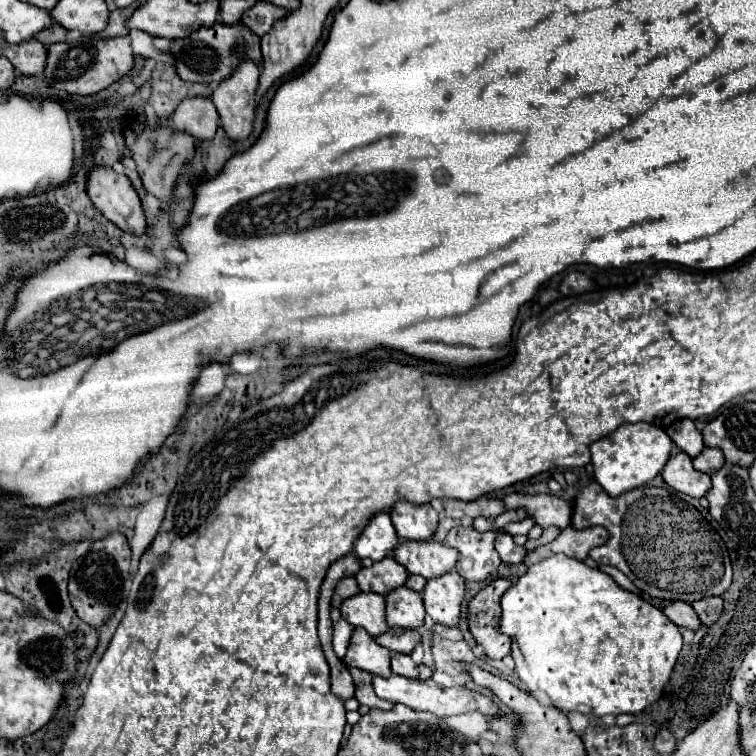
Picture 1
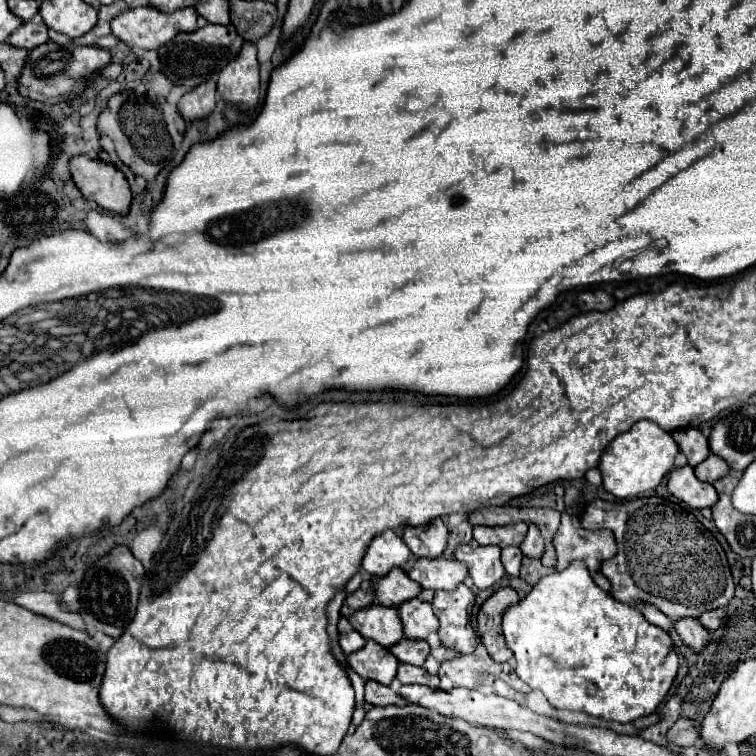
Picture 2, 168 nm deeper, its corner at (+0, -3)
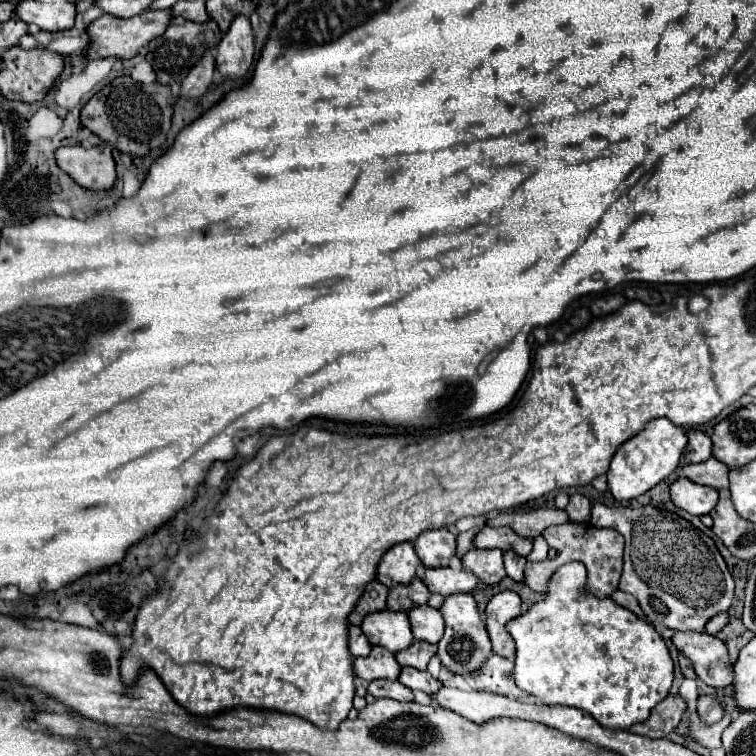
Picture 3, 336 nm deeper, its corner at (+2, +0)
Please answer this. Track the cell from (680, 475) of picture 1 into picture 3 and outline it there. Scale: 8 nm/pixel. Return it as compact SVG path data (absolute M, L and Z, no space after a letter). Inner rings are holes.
M688 478L676 480L670 486L670 494L672 494L672 502L692 516L710 514L710 510L718 502L718 492L714 488L694 484Z

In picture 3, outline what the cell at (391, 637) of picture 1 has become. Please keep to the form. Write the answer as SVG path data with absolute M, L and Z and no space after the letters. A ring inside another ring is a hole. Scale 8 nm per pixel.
M416 640L408 650L398 652L398 654L396 654L396 660L398 660L402 666L412 666L412 668L418 668L418 670L426 670L428 660L430 660L434 654L436 654L436 646L434 646L434 644Z

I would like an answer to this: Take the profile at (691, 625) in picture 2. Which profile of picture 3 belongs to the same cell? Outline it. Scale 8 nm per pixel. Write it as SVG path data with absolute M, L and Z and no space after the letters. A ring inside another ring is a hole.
M676 632L672 636L674 646L692 662L696 676L714 688L732 688L734 670L728 660L726 644L710 634Z

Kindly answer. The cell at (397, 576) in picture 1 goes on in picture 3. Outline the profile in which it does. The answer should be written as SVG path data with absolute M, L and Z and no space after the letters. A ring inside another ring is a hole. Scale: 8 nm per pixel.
M414 578L406 586L394 586L394 590L390 588L390 594L388 594L388 610L408 612L414 606L428 604L428 598L430 598L430 592L428 592L426 584L420 578Z

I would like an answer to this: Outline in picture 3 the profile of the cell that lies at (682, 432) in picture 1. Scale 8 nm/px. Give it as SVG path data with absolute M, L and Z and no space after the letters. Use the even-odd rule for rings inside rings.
M700 430L688 432L688 448L686 448L686 458L690 462L704 462L712 456L712 440Z

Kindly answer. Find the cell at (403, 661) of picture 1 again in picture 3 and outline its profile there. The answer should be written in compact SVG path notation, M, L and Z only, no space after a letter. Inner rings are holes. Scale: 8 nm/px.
M402 668L402 674L400 674L398 680L404 686L408 686L410 690L422 690L428 696L436 694L442 688L442 682L432 678L430 672L422 672L422 670L416 670L416 668Z

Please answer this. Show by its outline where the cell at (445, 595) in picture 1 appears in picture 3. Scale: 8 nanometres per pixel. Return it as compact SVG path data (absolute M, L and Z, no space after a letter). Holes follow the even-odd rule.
M452 594L444 600L440 612L446 620L446 632L438 642L438 658L442 666L446 666L452 674L476 674L492 654L492 644L486 632L486 624L478 614L476 600L472 594Z

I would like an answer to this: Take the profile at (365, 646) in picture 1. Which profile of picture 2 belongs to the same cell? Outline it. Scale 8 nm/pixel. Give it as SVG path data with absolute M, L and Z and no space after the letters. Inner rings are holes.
M366 641L366 645L360 651L350 653L348 663L350 669L362 679L374 679L382 685L390 685L398 669L398 659L376 641Z

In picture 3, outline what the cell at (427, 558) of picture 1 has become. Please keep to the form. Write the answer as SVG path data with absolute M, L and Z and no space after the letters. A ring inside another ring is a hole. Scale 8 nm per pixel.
M428 568L422 580L430 592L442 596L450 596L458 592L474 592L474 588L478 586L478 578L474 574L452 568Z

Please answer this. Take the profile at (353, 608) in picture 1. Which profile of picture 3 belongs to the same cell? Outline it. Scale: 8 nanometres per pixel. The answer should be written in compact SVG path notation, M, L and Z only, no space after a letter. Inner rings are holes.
M374 612L362 622L362 630L372 646L382 646L394 654L414 642L406 612Z

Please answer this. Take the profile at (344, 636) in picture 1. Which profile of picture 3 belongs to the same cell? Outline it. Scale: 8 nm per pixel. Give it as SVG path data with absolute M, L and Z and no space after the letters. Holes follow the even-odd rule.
M350 624L348 630L350 630L350 652L352 652L352 656L358 658L358 656L366 656L366 654L370 654L372 644L370 644L368 638L364 636L362 628Z

